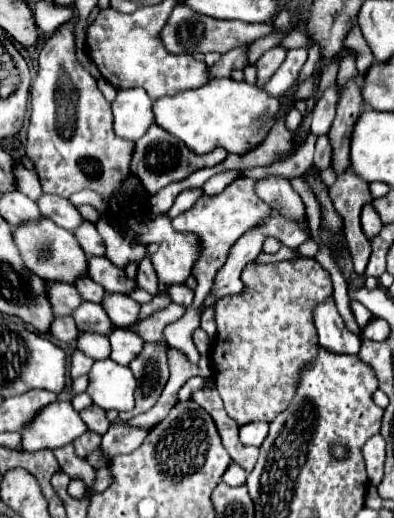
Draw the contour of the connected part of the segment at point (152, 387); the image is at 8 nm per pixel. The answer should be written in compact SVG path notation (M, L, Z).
M144 342L142 354L130 362L130 370L138 380L136 388L136 408L132 412L122 412L122 420L130 420L138 414L148 412L160 398L170 370L168 370L168 342Z

